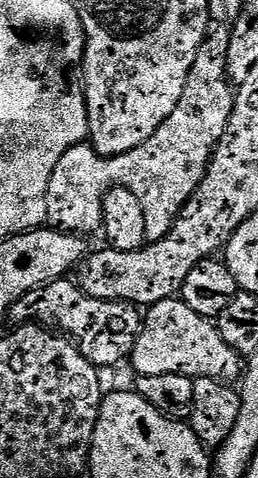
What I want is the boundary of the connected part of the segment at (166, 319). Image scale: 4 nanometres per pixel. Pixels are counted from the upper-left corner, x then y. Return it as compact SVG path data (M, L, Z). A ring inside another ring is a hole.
M179 297L167 298L147 307L142 318L142 329L130 355L130 363L139 376L187 373L188 377L239 379L242 374L242 358L222 340L215 321L198 316Z

